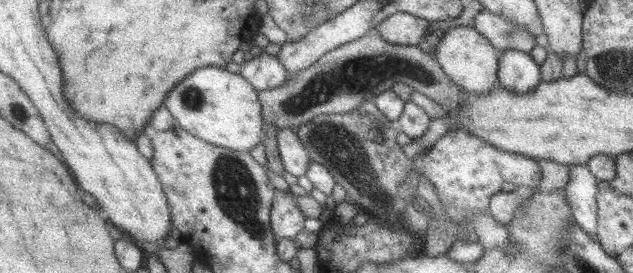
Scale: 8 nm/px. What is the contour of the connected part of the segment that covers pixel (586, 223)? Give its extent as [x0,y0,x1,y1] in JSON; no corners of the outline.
[564,164,598,240]

